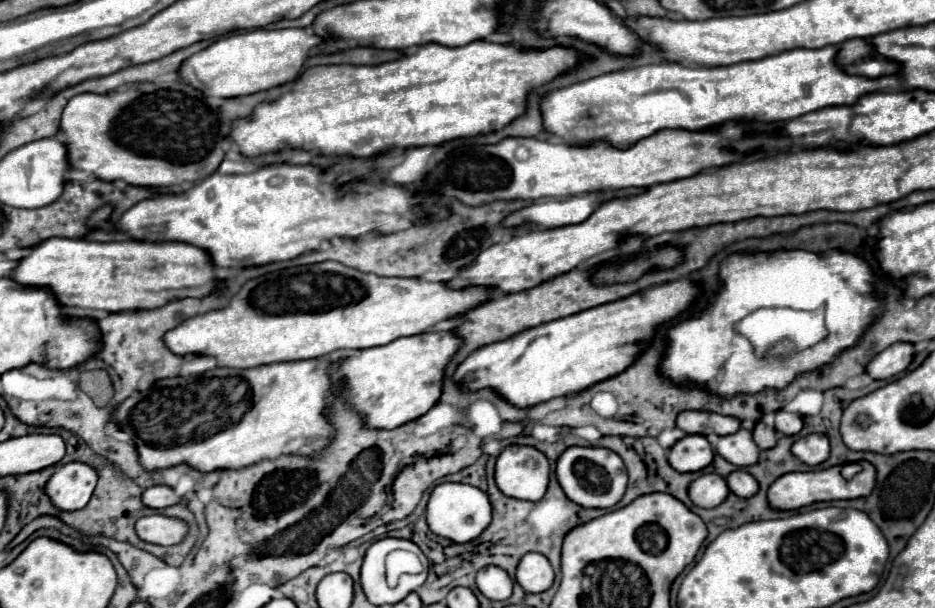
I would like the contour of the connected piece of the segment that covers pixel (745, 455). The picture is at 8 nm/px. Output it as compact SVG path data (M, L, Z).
M740 427L738 433L718 437L714 449L726 461L730 461L738 467L754 465L758 461L758 455L760 455L760 449L752 439L752 431L748 431L746 427Z

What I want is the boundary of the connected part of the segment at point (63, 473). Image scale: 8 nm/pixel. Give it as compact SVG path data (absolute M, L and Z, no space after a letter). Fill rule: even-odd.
M66 463L44 485L44 493L60 511L84 509L90 501L98 475L86 463Z

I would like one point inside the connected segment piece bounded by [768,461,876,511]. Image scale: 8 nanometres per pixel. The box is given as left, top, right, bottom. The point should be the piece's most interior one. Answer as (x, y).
(794, 490)

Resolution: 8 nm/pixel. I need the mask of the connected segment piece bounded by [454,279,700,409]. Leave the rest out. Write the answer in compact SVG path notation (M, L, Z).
M682 279L622 301L612 301L610 305L586 309L574 317L542 323L504 341L476 349L456 367L454 381L464 391L492 389L504 401L522 409L578 393L628 369L640 349L654 337L658 325L688 309L698 295L700 289L690 279Z

